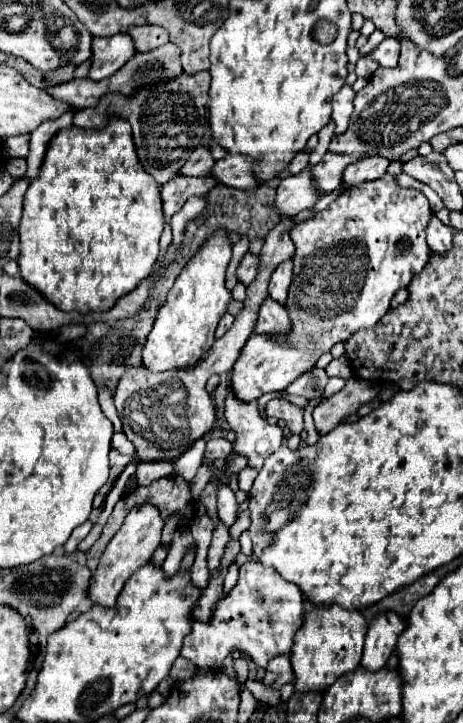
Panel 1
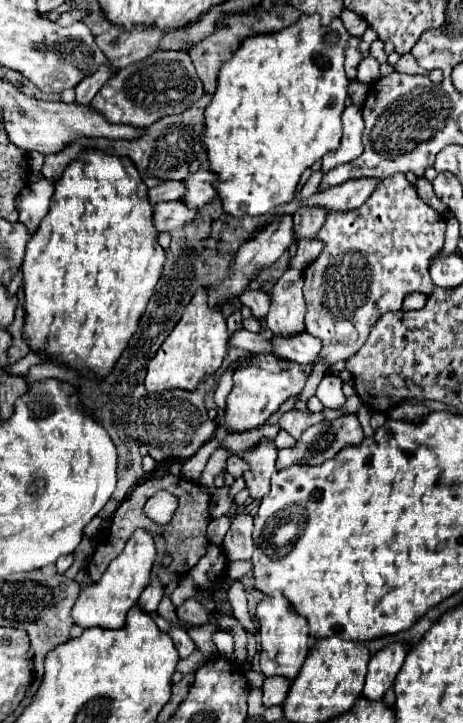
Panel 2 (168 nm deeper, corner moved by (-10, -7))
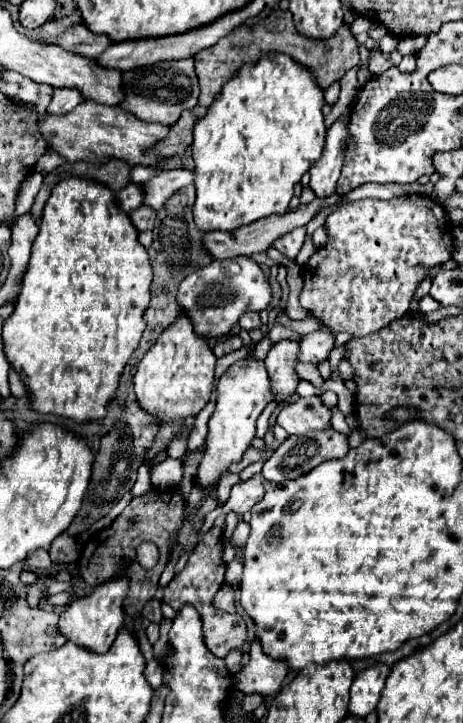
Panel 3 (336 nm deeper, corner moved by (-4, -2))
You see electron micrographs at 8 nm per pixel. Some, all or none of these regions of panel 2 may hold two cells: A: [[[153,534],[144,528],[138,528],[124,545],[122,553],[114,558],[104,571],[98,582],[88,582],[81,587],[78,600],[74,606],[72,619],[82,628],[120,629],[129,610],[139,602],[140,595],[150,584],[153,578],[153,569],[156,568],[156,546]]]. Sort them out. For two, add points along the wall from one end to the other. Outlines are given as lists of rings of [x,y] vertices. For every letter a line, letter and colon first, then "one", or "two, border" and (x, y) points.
A: one

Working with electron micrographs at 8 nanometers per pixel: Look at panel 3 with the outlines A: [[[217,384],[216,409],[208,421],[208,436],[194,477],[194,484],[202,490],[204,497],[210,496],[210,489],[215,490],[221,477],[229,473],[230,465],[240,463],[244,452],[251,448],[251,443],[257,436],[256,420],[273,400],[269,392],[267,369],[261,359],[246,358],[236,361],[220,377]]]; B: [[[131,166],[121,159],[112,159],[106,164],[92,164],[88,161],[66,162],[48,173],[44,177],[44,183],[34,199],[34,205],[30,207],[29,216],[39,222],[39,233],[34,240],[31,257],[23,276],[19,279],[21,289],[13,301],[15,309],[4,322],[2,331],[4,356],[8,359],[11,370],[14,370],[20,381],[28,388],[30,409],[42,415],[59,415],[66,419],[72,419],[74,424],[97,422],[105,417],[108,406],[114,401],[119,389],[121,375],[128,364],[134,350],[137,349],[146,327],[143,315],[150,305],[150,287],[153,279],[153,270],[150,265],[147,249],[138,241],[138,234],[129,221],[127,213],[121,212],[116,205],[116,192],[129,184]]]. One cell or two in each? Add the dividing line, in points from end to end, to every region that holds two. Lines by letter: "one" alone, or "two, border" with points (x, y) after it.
A: one
B: two, border (115, 192), (103, 184), (69, 176), (60, 180), (51, 189), (39, 221)

